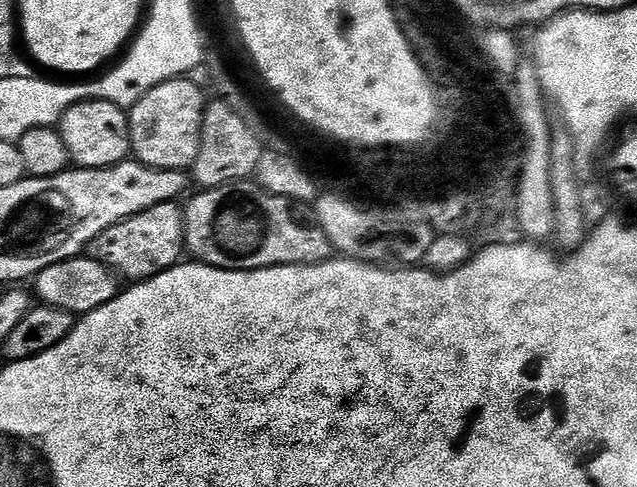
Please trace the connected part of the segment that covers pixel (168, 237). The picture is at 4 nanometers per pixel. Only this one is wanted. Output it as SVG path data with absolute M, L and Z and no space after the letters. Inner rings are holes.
M173 201L149 207L144 213L103 230L93 242L95 260L108 265L120 278L128 277L131 283L146 281L180 264L182 257L179 256L184 253L183 209Z

